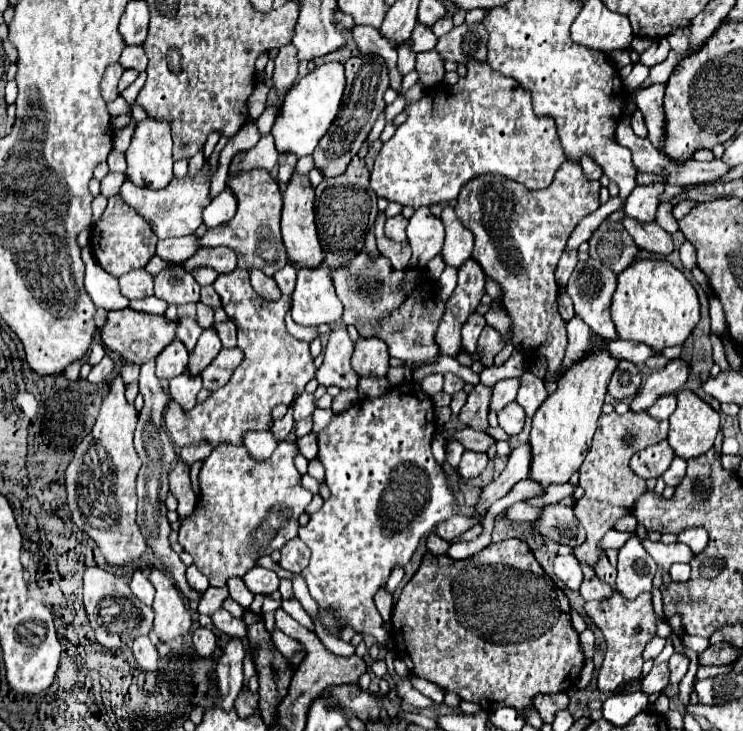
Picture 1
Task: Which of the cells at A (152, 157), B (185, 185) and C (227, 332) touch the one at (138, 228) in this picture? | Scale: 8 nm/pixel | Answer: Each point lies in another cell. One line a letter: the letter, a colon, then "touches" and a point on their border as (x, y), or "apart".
A: apart
B: touches (139, 214)
C: apart

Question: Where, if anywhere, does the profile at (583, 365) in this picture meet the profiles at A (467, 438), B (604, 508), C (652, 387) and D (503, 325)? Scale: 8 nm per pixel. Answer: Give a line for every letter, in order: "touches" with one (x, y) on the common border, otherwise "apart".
A: apart
B: touches (591, 442)
C: apart
D: apart

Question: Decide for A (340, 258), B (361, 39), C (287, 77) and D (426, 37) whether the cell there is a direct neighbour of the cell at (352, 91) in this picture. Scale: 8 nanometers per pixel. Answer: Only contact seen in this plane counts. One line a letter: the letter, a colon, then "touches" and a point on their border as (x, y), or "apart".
A: touches (344, 171)
B: touches (384, 60)
C: apart
D: apart

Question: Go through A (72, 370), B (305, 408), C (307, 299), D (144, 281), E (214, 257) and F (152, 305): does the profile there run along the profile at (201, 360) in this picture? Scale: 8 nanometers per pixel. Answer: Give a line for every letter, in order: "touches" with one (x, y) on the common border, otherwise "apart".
A: apart
B: apart
C: apart
D: apart
E: apart
F: apart

